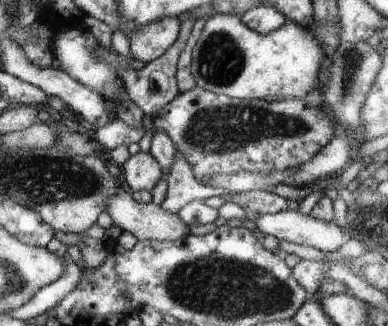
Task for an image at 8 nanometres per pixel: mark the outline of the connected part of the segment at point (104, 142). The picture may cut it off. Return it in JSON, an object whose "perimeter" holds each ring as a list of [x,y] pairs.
{"perimeter":[[[117,119],[110,124],[94,129],[94,131],[95,138],[93,140],[95,140],[103,150],[107,149],[109,152],[119,146],[129,147],[130,144],[139,143],[144,135],[145,128],[130,128],[125,122]]]}

